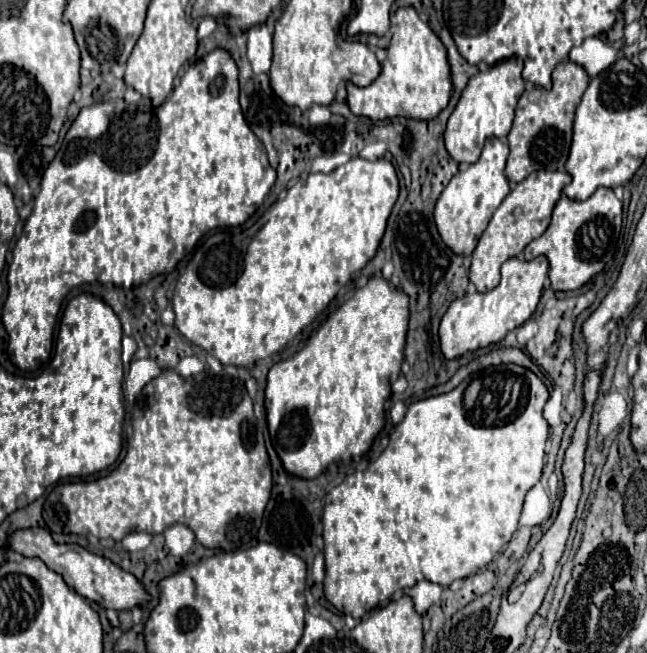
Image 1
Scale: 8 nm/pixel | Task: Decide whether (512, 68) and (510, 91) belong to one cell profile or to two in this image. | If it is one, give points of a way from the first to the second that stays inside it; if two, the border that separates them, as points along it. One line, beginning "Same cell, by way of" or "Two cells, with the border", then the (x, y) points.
Same cell, by way of (501, 82)

